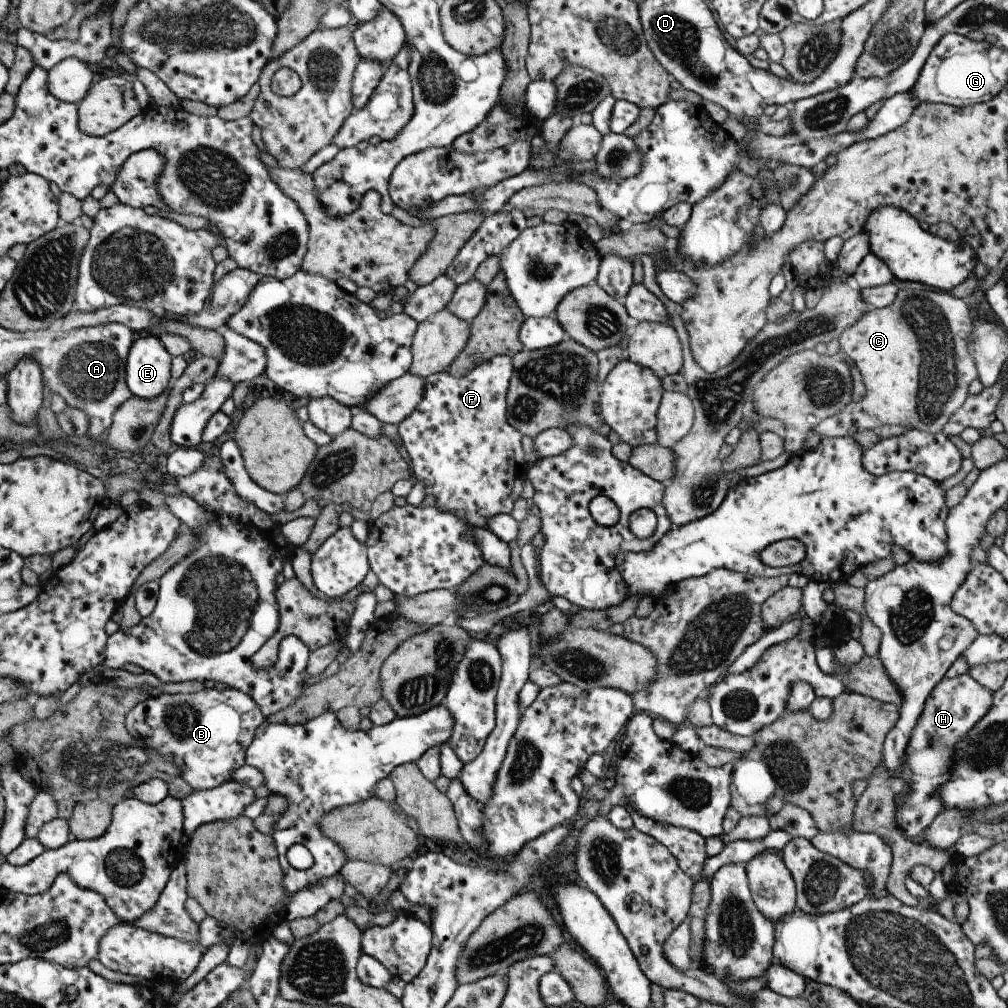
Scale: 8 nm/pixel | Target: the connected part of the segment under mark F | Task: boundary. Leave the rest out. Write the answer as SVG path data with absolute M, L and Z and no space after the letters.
M505 355L494 356L462 378L447 371L432 374L425 379L422 402L399 423L401 442L412 460L414 477L424 482L426 495L436 498L436 508L458 514L474 527L484 530L488 530L488 520L492 516L511 514L530 468L524 456L523 435L507 420L507 393L514 368L512 359Z

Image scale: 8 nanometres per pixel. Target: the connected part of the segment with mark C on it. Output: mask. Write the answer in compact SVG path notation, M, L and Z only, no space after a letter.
M906 280L904 282L904 288L898 290L896 298L892 300L892 304L884 308L871 309L866 312L862 318L858 318L854 322L854 326L848 326L846 330L842 330L838 341L844 352L854 361L854 364L858 367L862 375L862 380L866 386L866 395L859 401L851 401L844 409L834 416L825 418L817 427L813 428L813 432L821 437L852 437L855 432L867 430L877 431L879 427L884 424L890 424L890 426L905 426L910 429L918 429L929 433L940 433L947 420L958 410L966 400L968 396L968 386L978 378L978 371L976 370L976 364L970 354L968 354L968 338L972 334L972 317L971 308L968 305L967 300L961 298L955 298L951 296L949 292L936 290L926 286L926 284L920 284L920 282L910 282Z

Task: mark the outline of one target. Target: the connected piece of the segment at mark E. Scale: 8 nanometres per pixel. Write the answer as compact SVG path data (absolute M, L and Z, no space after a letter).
M140 334L133 342L126 364L126 384L133 397L152 400L169 390L173 357L158 337Z

